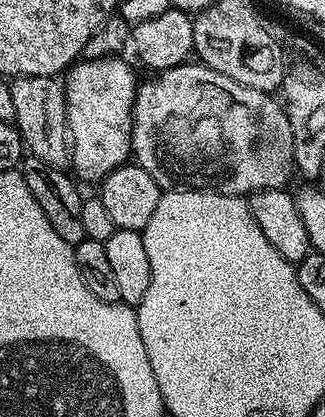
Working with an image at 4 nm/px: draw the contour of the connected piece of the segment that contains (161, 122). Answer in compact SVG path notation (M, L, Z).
M186 64L176 66L170 70L160 71L150 82L142 81L137 88L137 95L133 101L133 153L136 165L142 166L148 174L157 181L162 188L204 188L219 194L234 196L252 196L261 190L284 190L290 184L289 177L294 177L293 164L293 133L291 124L287 124L284 105L272 93L255 88L247 88L231 76L223 76L204 64Z

